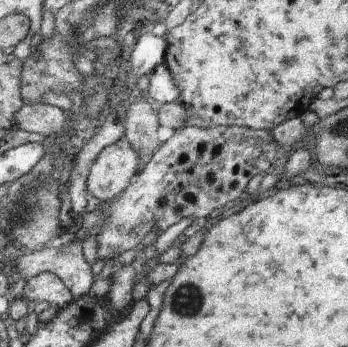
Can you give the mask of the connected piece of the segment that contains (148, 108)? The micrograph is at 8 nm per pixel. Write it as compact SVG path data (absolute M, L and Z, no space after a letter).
M139 101L129 104L127 111L127 123L125 123L126 139L139 151L141 155L141 173L156 152L164 145L159 139L159 113L157 104Z

